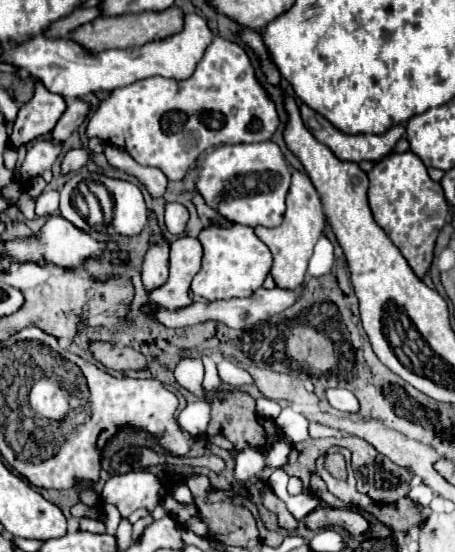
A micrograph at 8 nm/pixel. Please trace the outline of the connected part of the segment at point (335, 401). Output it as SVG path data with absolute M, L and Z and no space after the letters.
M326 388L324 390L324 398L328 400L328 404L340 412L350 412L350 414L358 414L358 400L354 398L352 392L344 390L344 388Z

